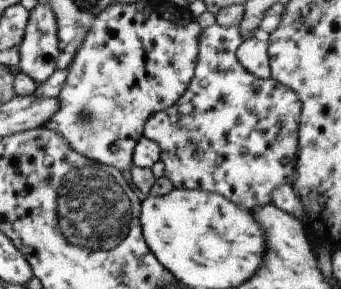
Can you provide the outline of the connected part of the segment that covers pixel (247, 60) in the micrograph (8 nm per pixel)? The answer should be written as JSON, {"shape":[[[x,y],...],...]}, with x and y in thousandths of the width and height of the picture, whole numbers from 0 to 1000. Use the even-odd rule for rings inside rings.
{"shape":[[[748,125],[707,145],[692,176],[695,204],[713,232],[757,270],[789,270],[792,211],[786,194],[786,149]]]}

